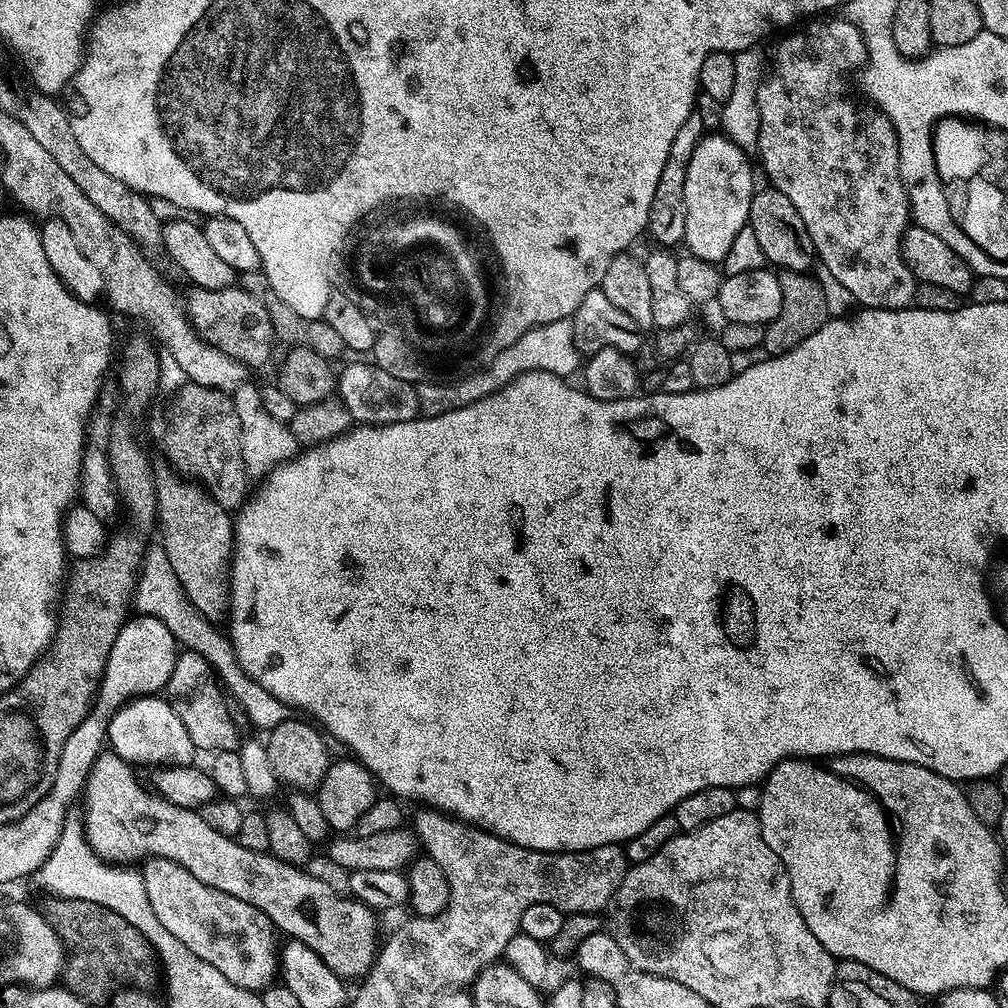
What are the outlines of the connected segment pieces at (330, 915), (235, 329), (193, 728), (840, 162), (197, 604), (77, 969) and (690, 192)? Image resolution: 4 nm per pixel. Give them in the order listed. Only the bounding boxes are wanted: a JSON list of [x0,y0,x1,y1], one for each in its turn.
[[82,750,378,978],[187,286,274,369],[166,650,242,754],[758,18,918,308],[152,463,234,622],[46,898,158,1006],[682,134,754,265]]

